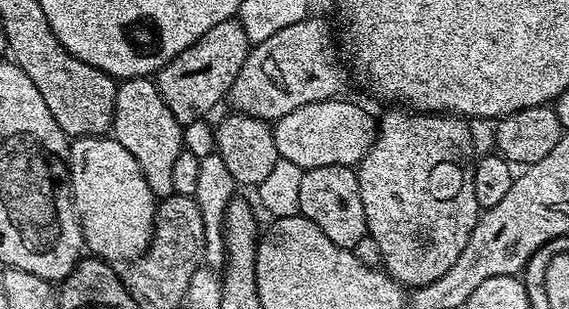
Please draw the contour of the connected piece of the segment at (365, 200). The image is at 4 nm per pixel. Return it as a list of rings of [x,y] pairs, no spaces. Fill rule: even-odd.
[[[393,107],[393,112],[388,112],[378,120],[376,130],[376,140],[372,143],[371,150],[363,156],[356,168],[358,178],[358,190],[362,190],[362,210],[366,210],[366,226],[368,235],[378,242],[380,259],[383,271],[387,272],[397,284],[405,289],[421,288],[446,274],[454,262],[458,262],[458,254],[466,250],[466,242],[470,242],[470,234],[476,225],[476,219],[481,214],[478,206],[478,198],[474,198],[474,155],[472,156],[472,136],[468,133],[467,119],[453,116],[451,114],[437,114],[435,112],[418,112],[415,110],[405,110],[403,107]]]

